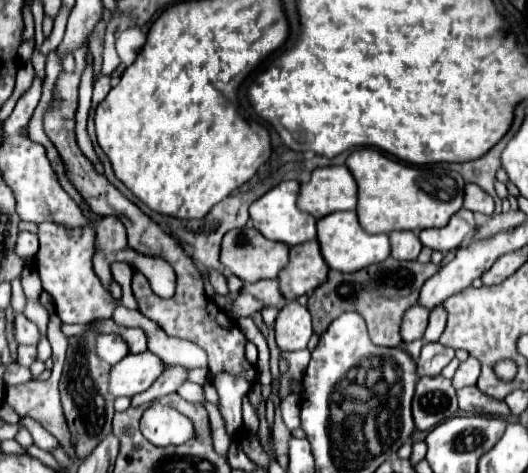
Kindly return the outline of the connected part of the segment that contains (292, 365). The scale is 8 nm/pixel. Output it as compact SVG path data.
M304 349L294 352L282 352L281 354L289 366L286 374L282 376L282 386L280 386L280 396L284 398L284 396L292 393L292 381L303 377L311 359L311 352L308 349Z

